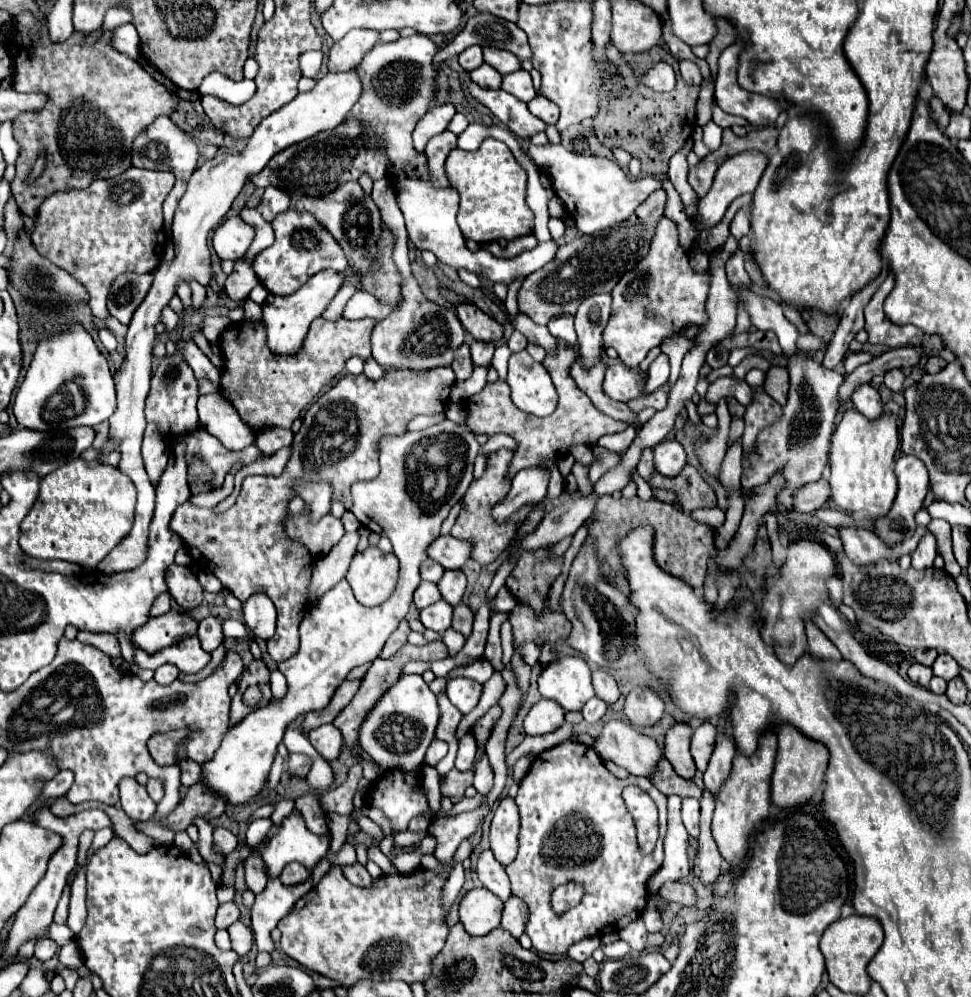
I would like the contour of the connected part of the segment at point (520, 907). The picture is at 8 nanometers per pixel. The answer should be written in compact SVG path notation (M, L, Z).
M511 897L509 901L505 901L501 929L519 939L525 931L525 917L529 917L529 909L525 909L525 903L521 903L517 897Z

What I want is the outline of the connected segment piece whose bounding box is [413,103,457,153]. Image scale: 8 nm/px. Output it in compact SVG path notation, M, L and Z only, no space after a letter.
M443 103L423 115L423 119L417 123L417 127L413 131L413 147L417 153L423 153L427 141L447 129L456 111L456 107L452 103Z

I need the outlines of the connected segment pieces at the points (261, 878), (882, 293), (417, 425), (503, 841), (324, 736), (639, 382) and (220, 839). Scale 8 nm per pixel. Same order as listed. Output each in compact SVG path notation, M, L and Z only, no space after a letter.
M249 855L249 859L245 861L247 887L249 887L255 895L259 895L259 893L265 889L265 885L267 885L267 877L265 877L265 873L263 873L263 869L261 869L261 863L263 863L263 859L261 859L261 857L253 857L253 855Z
M889 273L883 285L875 291L875 295L865 307L865 329L869 333L869 343L885 345L889 349L921 345L925 333L919 327L895 325L893 321L889 321L889 317L883 311L883 301L889 295L889 289L893 289L893 283L895 283L895 277L893 273Z
M441 413L441 415L437 415L437 417L419 415L419 417L415 417L415 419L411 419L411 421L407 423L407 431L423 431L423 429L435 425L437 421L443 421L443 419L445 419L445 413Z
M503 797L493 813L489 843L495 859L501 865L509 865L517 857L517 835L519 835L519 813L511 797Z
M321 725L317 729L313 729L307 739L311 741L311 745L317 749L317 753L325 759L325 761L335 761L341 753L343 747L343 737L341 733L333 727L333 725Z
M624 364L607 366L603 393L615 401L631 401L645 395L645 371Z
M215 827L213 829L213 843L223 853L231 853L238 845L238 837L225 828Z

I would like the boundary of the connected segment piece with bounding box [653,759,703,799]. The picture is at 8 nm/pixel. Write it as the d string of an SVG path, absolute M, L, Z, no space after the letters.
M663 759L661 765L657 765L657 773L653 775L653 783L665 795L695 797L695 799L701 799L701 795L703 795L703 791L693 781L687 781L687 779L679 777L673 771L673 767L671 767L671 763L667 759Z

